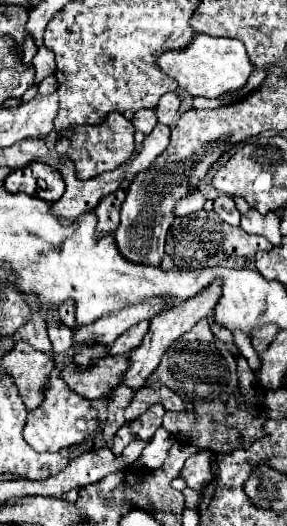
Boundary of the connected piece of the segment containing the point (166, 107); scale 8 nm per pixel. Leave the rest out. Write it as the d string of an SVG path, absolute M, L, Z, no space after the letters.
M164 93L158 101L158 107L154 109L158 115L158 121L162 125L172 125L176 119L178 107L180 107L180 97L176 93Z

